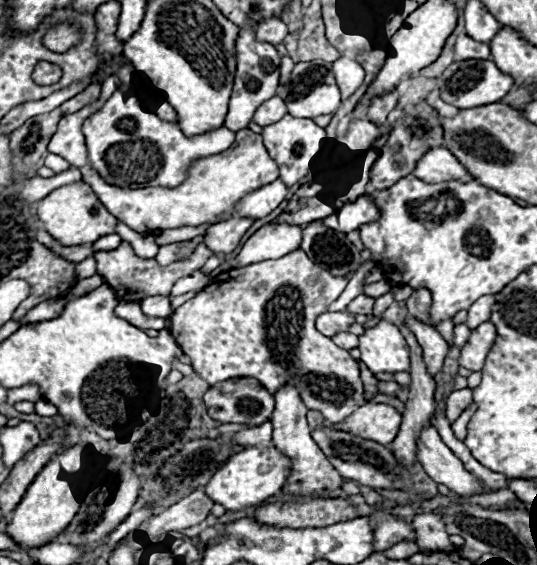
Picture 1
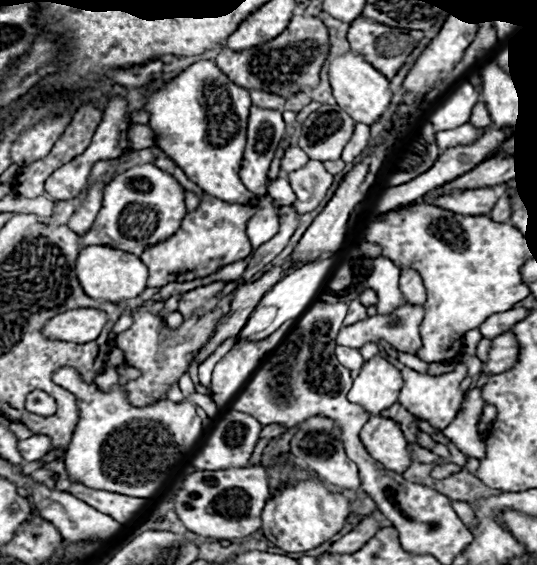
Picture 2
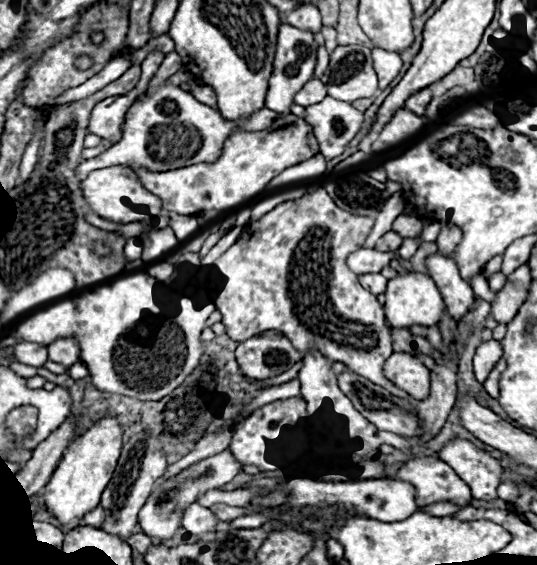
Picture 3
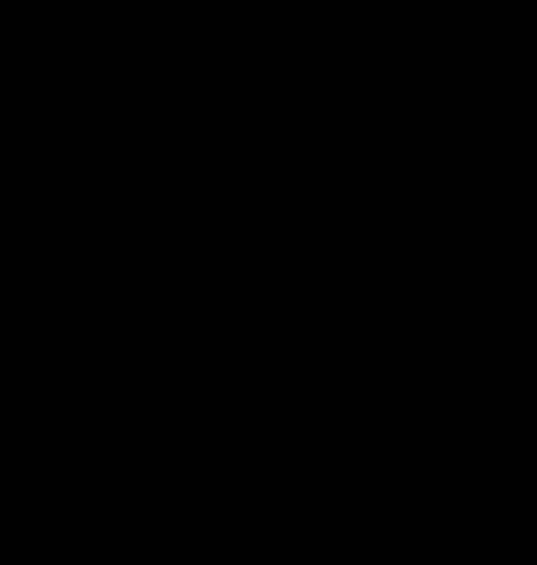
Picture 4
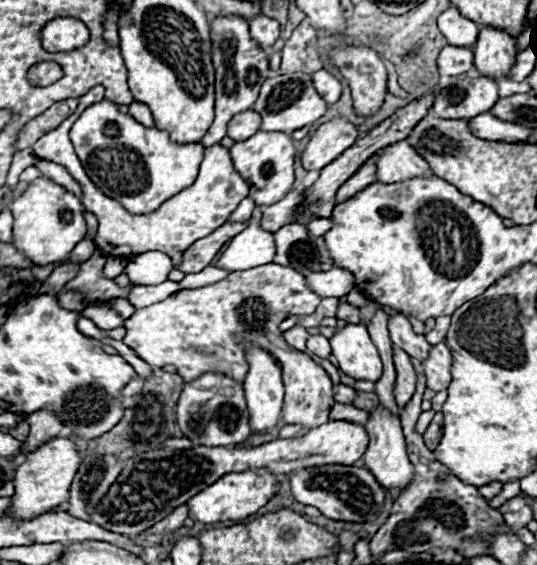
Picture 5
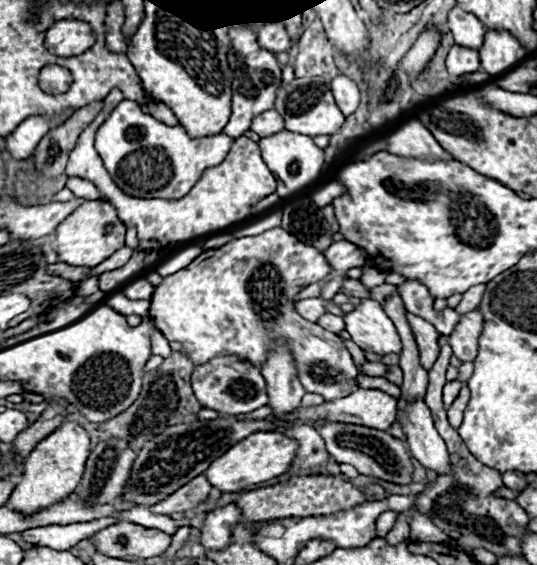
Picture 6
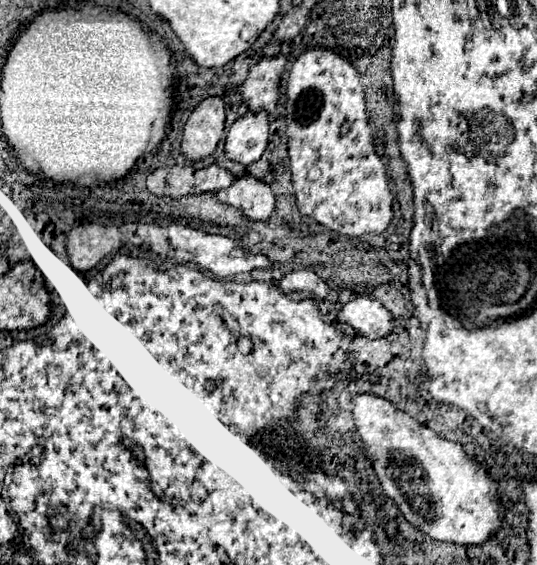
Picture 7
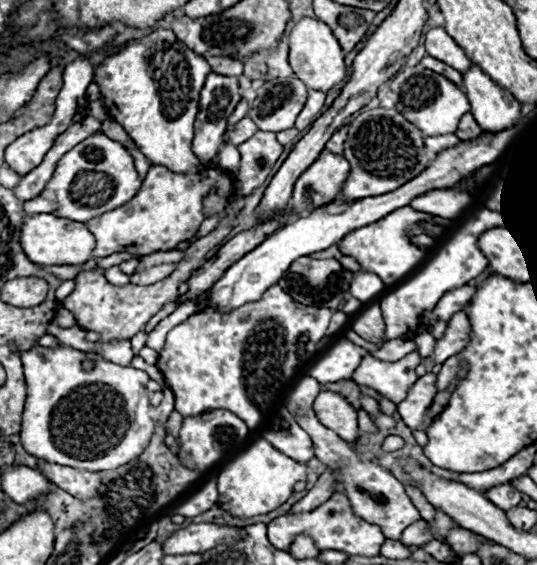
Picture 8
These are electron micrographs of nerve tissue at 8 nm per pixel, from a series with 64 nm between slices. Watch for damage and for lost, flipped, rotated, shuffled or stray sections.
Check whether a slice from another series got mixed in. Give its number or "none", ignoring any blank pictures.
7

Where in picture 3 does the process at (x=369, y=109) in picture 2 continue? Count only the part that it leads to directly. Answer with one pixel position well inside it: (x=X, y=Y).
(x=385, y=11)

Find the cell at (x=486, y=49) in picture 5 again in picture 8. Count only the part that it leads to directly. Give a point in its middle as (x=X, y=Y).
(x=492, y=108)

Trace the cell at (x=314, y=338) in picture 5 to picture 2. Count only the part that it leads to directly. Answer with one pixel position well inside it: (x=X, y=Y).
(x=352, y=359)

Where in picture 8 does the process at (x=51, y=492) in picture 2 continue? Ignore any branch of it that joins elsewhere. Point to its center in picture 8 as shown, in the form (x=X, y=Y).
(x=23, y=485)

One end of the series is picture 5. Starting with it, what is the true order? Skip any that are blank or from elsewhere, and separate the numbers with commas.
5, 6, 1, 3, 8, 2

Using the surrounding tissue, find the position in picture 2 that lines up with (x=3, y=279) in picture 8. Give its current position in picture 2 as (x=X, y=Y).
(x=55, y=313)

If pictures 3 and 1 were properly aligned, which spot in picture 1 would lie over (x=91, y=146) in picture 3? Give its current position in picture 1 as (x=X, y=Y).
(x=54, y=164)

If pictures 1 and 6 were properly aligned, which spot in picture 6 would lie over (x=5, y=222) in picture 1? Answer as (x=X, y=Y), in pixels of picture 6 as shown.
(x=22, y=246)

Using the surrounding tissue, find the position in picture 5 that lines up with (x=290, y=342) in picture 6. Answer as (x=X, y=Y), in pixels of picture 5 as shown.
(x=277, y=367)

